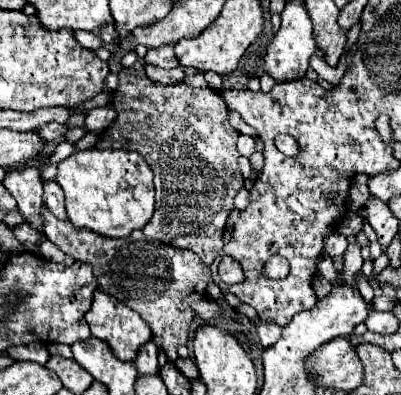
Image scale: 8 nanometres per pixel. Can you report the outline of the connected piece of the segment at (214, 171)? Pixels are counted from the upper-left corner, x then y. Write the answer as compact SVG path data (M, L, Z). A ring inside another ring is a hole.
M137 62L119 72L119 88L113 94L113 108L117 110L117 120L103 132L97 148L135 150L155 172L155 214L143 228L143 234L173 248L193 250L205 264L211 264L223 248L225 224L235 208L233 198L245 184L237 164L239 152L235 142L239 132L227 120L229 108L225 108L225 100L211 88L193 88L185 82L171 86L153 82L141 74L141 62Z

